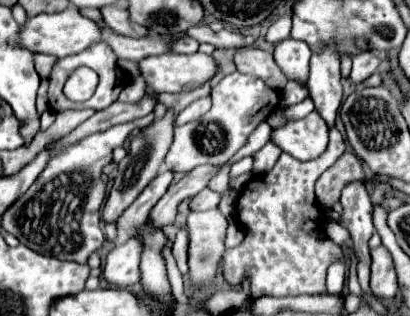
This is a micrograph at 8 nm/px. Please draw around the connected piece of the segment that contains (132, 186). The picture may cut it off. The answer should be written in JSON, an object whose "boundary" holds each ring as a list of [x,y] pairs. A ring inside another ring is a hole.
{"boundary":[[[168,110],[162,120],[154,120],[150,126],[146,126],[148,134],[144,134],[144,138],[136,136],[132,140],[128,156],[124,160],[120,160],[120,164],[118,164],[118,172],[116,172],[112,190],[110,190],[108,200],[104,204],[104,210],[102,210],[102,224],[116,222],[116,218],[120,218],[120,214],[138,198],[138,194],[148,186],[148,182],[152,178],[156,178],[156,174],[158,174],[158,170],[160,170],[160,166],[164,162],[164,156],[168,152],[168,146],[172,144],[174,118],[176,118],[176,114]]]}

